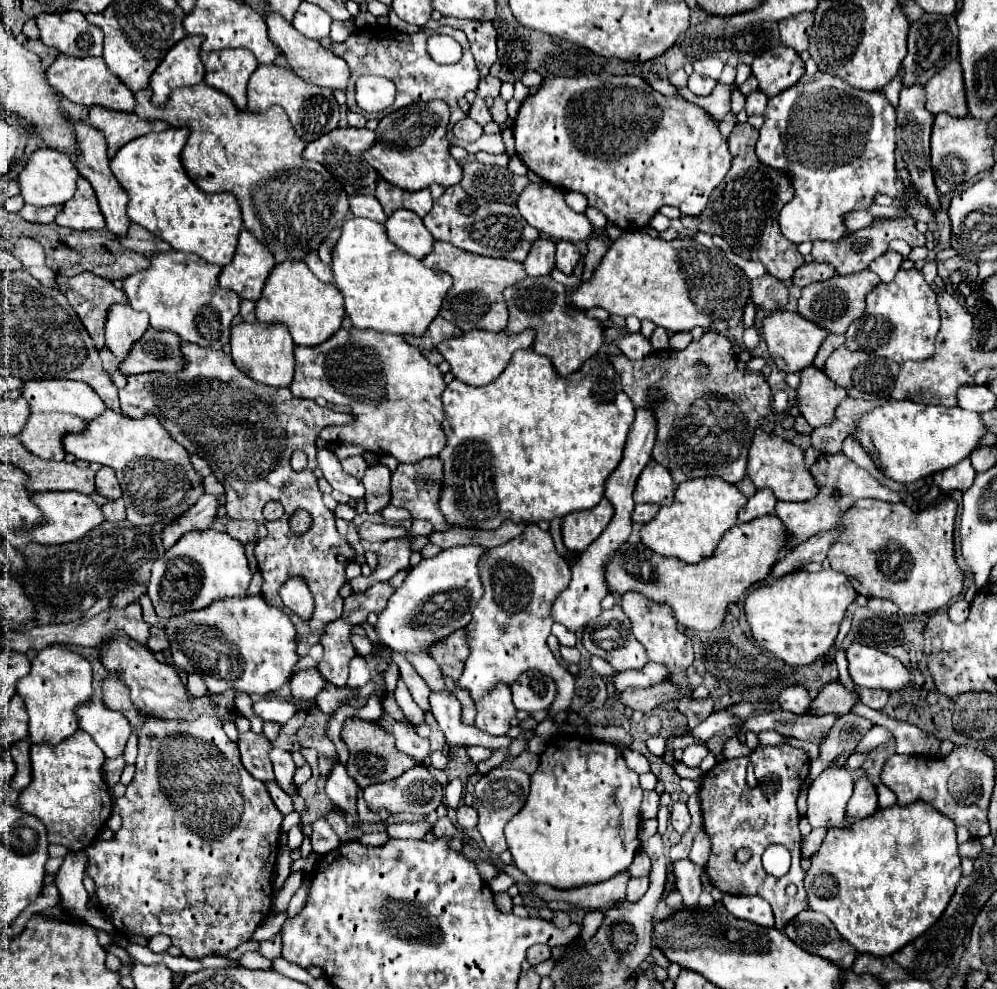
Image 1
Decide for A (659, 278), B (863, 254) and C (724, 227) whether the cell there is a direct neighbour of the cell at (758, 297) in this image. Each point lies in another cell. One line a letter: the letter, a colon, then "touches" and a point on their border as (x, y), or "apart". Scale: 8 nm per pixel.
A: touches (749, 290)
B: apart
C: touches (775, 277)

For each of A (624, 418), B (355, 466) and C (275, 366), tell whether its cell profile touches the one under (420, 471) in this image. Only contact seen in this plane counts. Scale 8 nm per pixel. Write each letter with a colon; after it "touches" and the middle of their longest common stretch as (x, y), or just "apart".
A: touches (439, 494)
B: apart
C: apart

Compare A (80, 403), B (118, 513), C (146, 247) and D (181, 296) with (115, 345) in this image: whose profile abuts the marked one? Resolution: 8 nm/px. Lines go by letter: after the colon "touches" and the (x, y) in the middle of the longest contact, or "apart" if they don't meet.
A: apart
B: apart
C: apart
D: touches (141, 312)

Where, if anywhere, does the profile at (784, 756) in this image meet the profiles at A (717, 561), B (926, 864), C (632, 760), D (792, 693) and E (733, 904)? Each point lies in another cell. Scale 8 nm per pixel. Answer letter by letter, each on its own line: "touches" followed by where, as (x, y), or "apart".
A: apart
B: touches (805, 891)
C: apart
D: apart
E: touches (761, 897)

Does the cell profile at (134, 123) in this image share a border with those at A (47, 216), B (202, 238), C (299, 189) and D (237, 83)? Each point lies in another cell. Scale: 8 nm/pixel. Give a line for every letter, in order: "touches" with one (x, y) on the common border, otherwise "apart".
A: apart
B: touches (139, 137)
C: touches (152, 119)
D: apart

